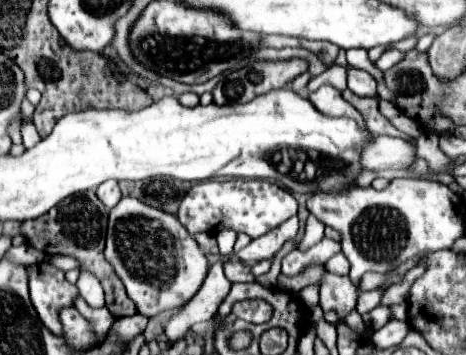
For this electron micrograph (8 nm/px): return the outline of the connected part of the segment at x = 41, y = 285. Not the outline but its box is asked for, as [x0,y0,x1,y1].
[29,263,79,337]

